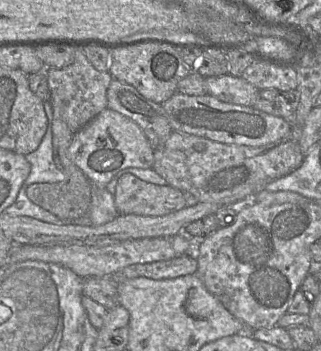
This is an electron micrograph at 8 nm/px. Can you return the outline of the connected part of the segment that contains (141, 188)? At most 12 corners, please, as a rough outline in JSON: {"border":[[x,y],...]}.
{"border":[[121,176],[119,215],[164,216],[186,207],[180,190]]}

